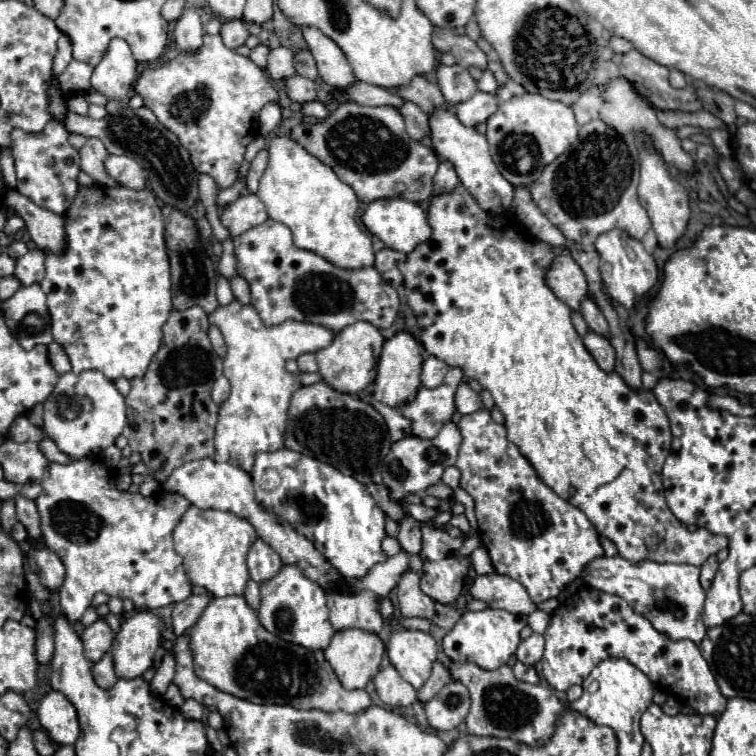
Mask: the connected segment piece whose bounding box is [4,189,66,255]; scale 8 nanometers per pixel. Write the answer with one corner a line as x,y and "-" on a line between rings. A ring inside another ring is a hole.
10,189
6,193
4,205
14,209
26,221
26,229
28,229
32,241
42,251
62,255
62,251
66,249
66,227
64,227
62,215
56,215
48,209
38,207
36,203
32,203
30,199
26,199
24,195
20,195
14,189

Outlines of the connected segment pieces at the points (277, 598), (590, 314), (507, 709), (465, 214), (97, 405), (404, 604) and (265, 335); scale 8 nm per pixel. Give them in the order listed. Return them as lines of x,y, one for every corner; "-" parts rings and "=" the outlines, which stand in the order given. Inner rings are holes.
284,565
274,579
260,585
260,595
262,603
258,609
258,617
270,633
278,635
280,639
286,639
288,643
298,643
310,651
328,647
334,635
334,627
328,619
326,591
318,583
304,577
300,567
=
590,297
582,299
580,311
582,311
582,315
584,315
588,327
590,327
594,333
598,333
598,335
606,335
606,337
608,337
608,323
606,323
602,311
598,309
598,305
596,305
=
452,663
450,673
456,681
464,683
472,695
472,707
466,717
470,735
488,735
502,739
510,737
518,743
540,747
542,743
550,741
560,715
566,711
562,701
548,687
518,681
508,665
496,671
486,671
474,663
=
458,185
454,193
446,193
446,195
438,195
432,199
430,203
430,211
428,211
428,219
430,219
430,227
432,227
432,237
418,245
406,259
406,263
402,265
402,273
404,273
404,287
408,293
408,305
414,311
416,319
418,319
418,327
420,327
420,341
424,345
424,349
442,359
444,363
452,365
452,367
460,367
464,371
466,377
476,379
484,389
488,389
494,397
496,407
502,411
504,415
504,425
508,431
508,439
520,447
522,455
532,463
532,467
536,469
538,477
552,487
562,499
566,499
568,503
572,503
574,507
578,507
580,511
586,513
586,517
592,521
592,525
596,527
596,531
604,537
608,537
616,547
618,553
630,561
630,563
640,563
640,561
656,561
656,563
688,563
688,565
696,565
700,567
710,555
716,555
720,549
726,547
726,537
724,535
714,535
708,529
702,531
688,531
688,527
678,521
674,517
674,513
666,507
666,497
664,497
664,487
662,487
662,465
666,461
666,455
670,453
670,425
668,425
668,417
664,413
664,409
660,407
660,403
656,401
652,391
646,389
634,389
630,385
626,385
626,381
616,373
616,371
602,371
598,367
598,363
594,361
594,357
588,353
588,349
582,343
582,337
576,333
572,321
570,321
570,307
560,301
552,289
544,283
544,275
546,269
550,265
550,261
554,259
552,247
548,243
536,241
532,237
528,237
522,229
512,227
508,221
508,215
500,215
500,217
492,217
486,211
482,211
478,207
478,203
472,199
472,195
-
570,489
576,489
576,493
572,495
=
72,371
64,373
50,397
44,401
44,431
52,437
56,447
72,459
82,459
114,445
124,425
124,397
100,371
82,371
80,375
=
412,555
408,571
398,581
398,605
402,617
422,617
432,619
434,617
434,599
422,593
420,589
420,569
422,561
418,555
=
232,301
226,307
218,307
210,317
228,345
224,357
224,377
228,377
232,391
230,397
220,405
216,423
216,461
232,463
250,473
256,453
278,451
284,447
286,411
292,393
302,387
292,373
284,369
288,359
296,359
302,353
316,353
334,341
336,331
316,323
284,321
276,327
266,327
254,307

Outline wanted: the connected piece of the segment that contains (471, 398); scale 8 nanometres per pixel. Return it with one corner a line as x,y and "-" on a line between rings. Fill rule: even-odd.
460,383
458,391
456,391
456,409
462,413
462,415
468,415
468,413
474,413
478,409
482,409
482,399
476,391
472,391
466,383

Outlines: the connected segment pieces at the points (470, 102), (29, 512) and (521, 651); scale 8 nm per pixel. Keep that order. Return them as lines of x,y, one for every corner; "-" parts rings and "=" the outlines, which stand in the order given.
476,91
470,99
466,99
466,103
458,103
456,105
456,117
464,125
474,127
474,125
486,121
496,109
498,109
496,95
484,93
484,91
=
16,495
16,515
20,523
28,529
28,535
40,541
42,533
40,533
40,517
36,511
36,503
32,499
26,499
24,495
=
532,633
528,639
524,639
516,651
516,659
526,665
536,665
542,659
544,653
544,637
540,633

